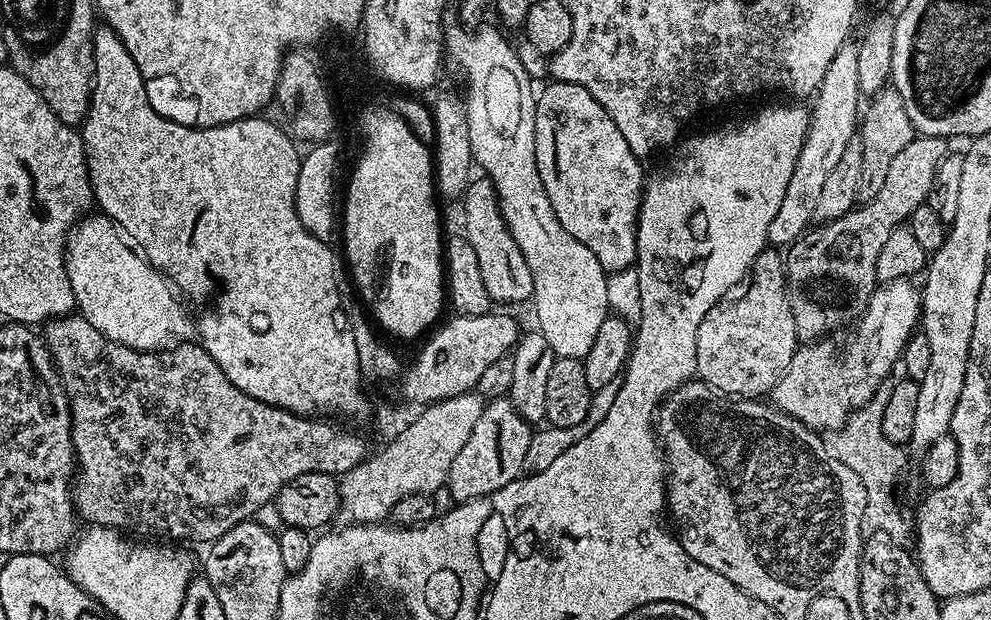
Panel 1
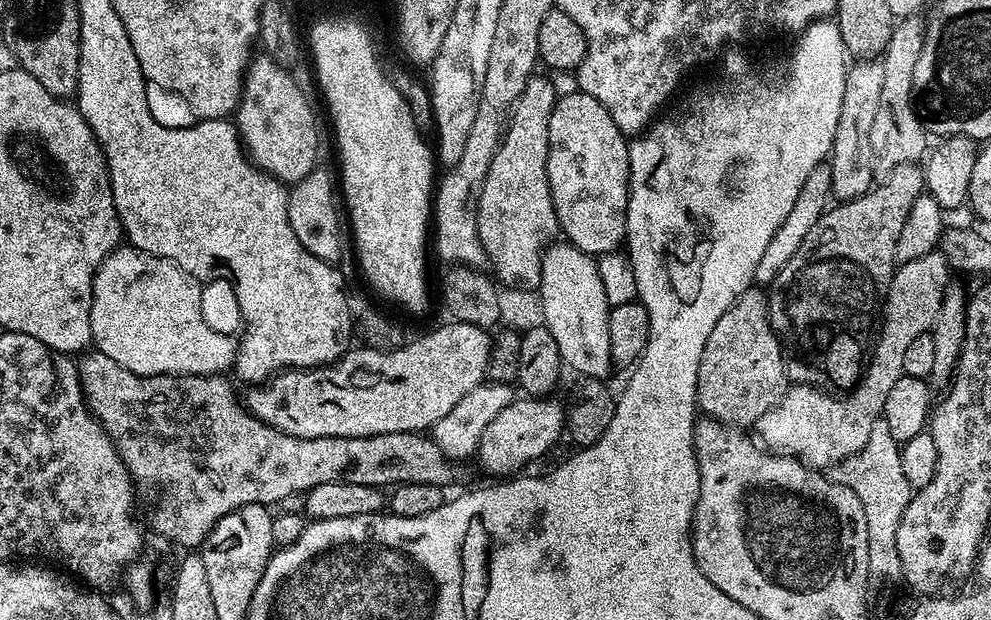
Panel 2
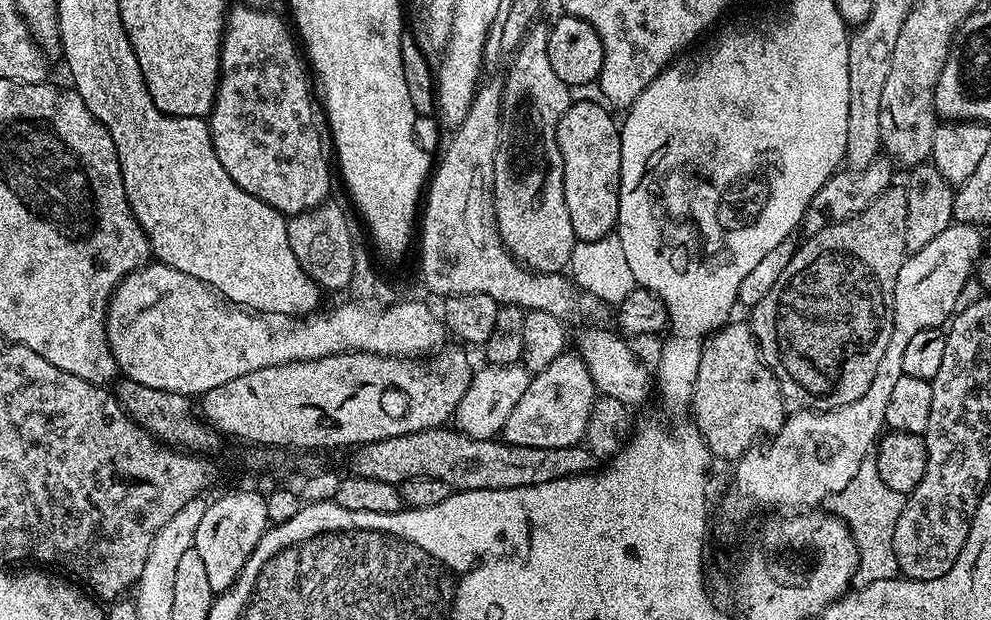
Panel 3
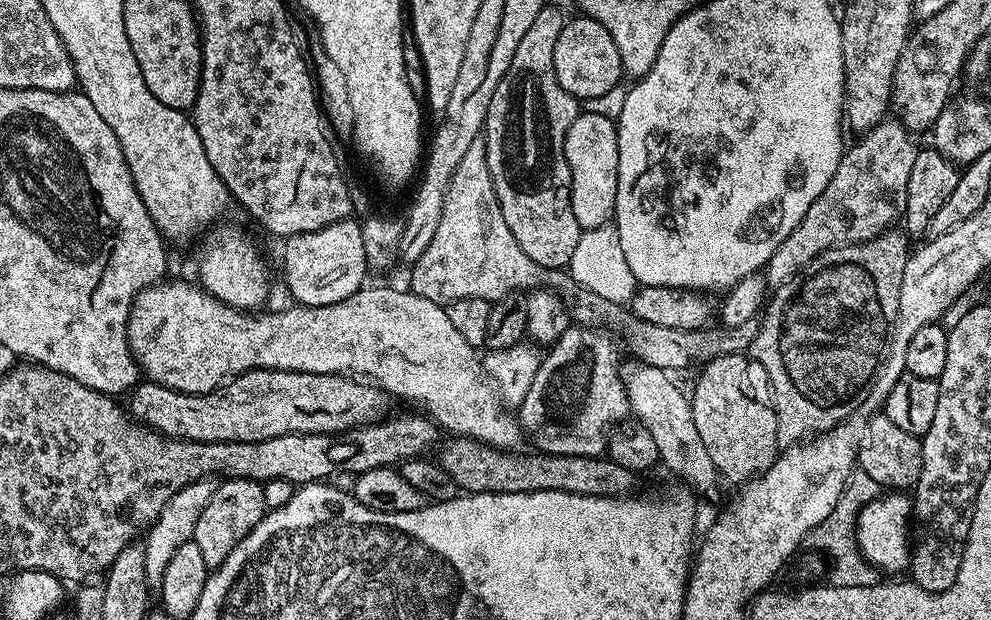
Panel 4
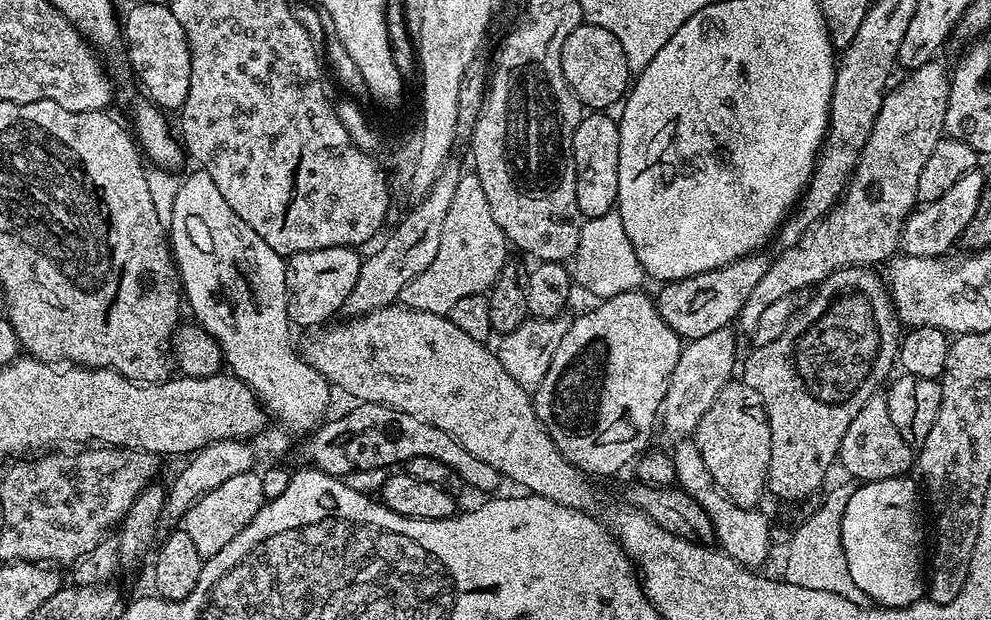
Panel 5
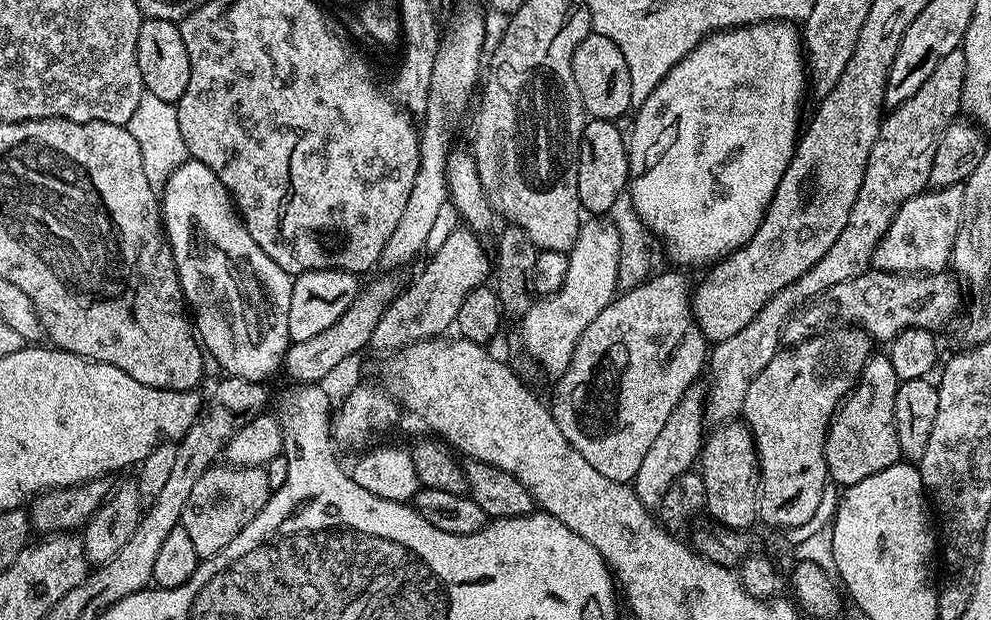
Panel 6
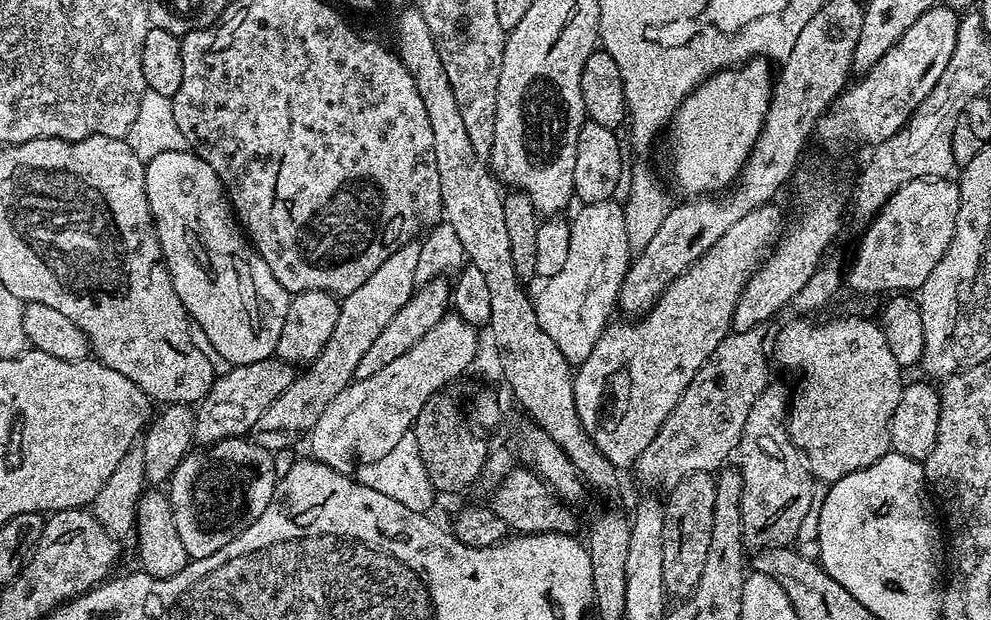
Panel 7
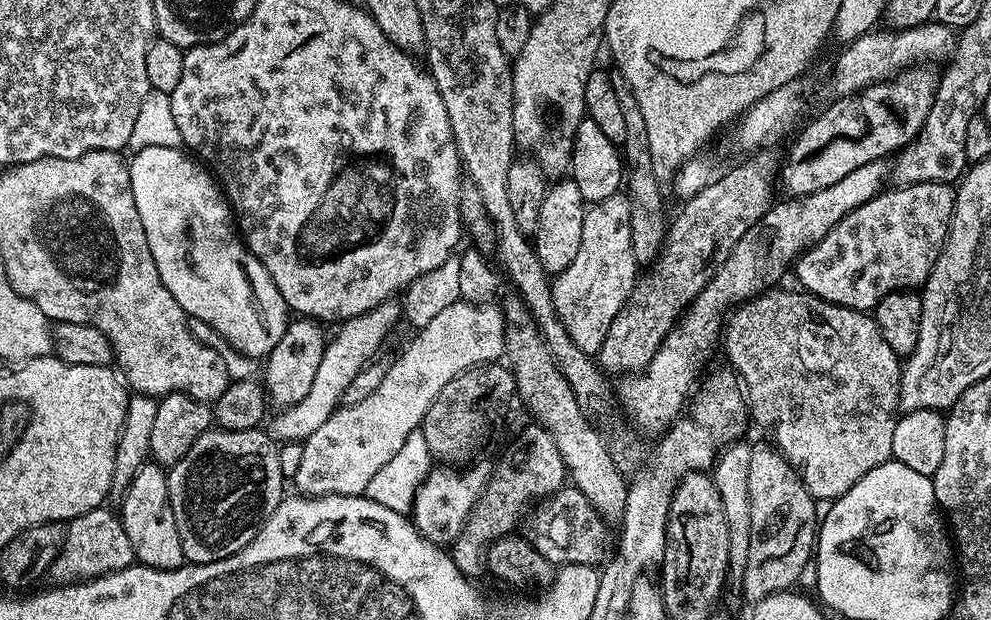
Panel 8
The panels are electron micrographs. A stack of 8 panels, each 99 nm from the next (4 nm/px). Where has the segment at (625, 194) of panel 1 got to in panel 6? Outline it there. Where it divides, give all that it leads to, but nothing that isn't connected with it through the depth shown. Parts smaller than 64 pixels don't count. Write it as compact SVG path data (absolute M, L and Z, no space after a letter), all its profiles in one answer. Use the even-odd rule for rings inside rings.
M589 119L580 139L578 158L578 198L581 209L600 218L614 206L618 197L625 195L628 186L628 146L625 133L616 129L611 120Z

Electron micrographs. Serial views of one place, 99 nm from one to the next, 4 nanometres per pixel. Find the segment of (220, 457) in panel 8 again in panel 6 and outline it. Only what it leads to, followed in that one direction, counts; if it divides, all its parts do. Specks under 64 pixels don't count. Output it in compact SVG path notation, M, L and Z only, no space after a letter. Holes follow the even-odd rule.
M220 467L206 469L202 478L194 482L194 490L190 490L190 498L186 498L186 508L180 519L186 534L190 534L190 542L194 542L194 550L202 558L230 546L230 542L234 542L234 538L238 538L238 534L242 534L247 524L264 509L274 491L264 468Z

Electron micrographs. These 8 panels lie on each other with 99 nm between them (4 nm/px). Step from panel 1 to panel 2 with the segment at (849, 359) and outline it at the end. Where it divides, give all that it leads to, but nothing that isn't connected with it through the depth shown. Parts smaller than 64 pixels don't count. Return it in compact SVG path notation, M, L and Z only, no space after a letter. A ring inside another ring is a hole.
M939 250L899 265L892 275L888 298L882 305L882 323L859 384L850 394L829 394L811 386L789 387L766 414L756 419L754 432L759 443L765 449L791 454L813 470L824 470L827 464L839 465L846 457L860 452L866 438L870 438L874 422L881 419L894 382L904 375L902 361L910 342L929 331L936 320L944 289L950 283L948 272L948 260Z

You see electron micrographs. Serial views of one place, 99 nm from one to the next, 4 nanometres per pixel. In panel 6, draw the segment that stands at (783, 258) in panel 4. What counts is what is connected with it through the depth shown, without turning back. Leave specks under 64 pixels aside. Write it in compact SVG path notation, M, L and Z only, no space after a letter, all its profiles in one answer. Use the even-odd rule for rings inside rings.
M963 47L950 50L950 54L946 54L946 58L942 58L942 62L938 62L938 66L934 66L934 74L930 74L930 78L926 78L926 82L922 82L922 90L918 90L918 94L914 94L914 98L910 98L891 109L881 119L878 138L874 142L874 150L870 150L870 162L866 162L866 174L862 178L858 198L854 198L850 218L846 218L846 226L842 229L842 234L838 234L838 240L800 278L782 290L778 290L778 294L774 294L774 298L770 298L762 306L762 310L758 310L758 314L748 326L738 330L738 334L734 334L734 338L721 340L711 349L710 372L712 368L712 381L706 384L706 416L711 423L713 420L713 425L719 426L725 422L735 421L743 413L746 390L750 390L750 382L754 382L754 378L763 370L766 362L770 362L770 358L774 358L780 351L782 347L781 332L794 313L803 309L813 298L823 295L828 288L834 287L838 282L846 282L847 279L868 271L878 242L886 234L890 222L894 222L894 214L898 214L898 210L907 200L914 198L929 187L930 166L934 162L934 150L938 146L938 138L947 124L953 123L961 111L960 99L962 98L965 74L966 58Z

